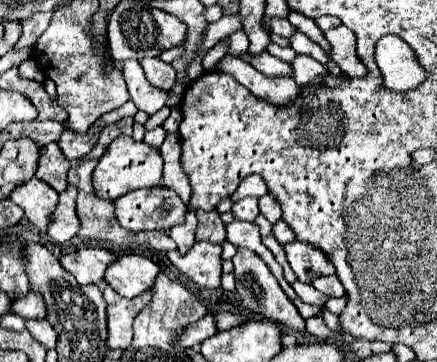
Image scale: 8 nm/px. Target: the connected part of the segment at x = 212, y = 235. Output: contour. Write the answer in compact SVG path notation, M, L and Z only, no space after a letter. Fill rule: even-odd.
M197 211L199 227L197 227L197 241L209 243L223 243L225 241L225 225L219 219L219 213L213 211Z

